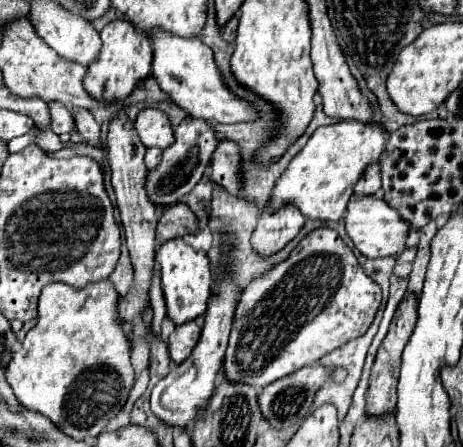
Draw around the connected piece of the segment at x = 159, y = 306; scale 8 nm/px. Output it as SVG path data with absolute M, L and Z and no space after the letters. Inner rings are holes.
M158 266L153 271L150 300L154 311L151 333L155 336L160 336L162 333L162 323L166 316L166 306L161 288L161 272Z

